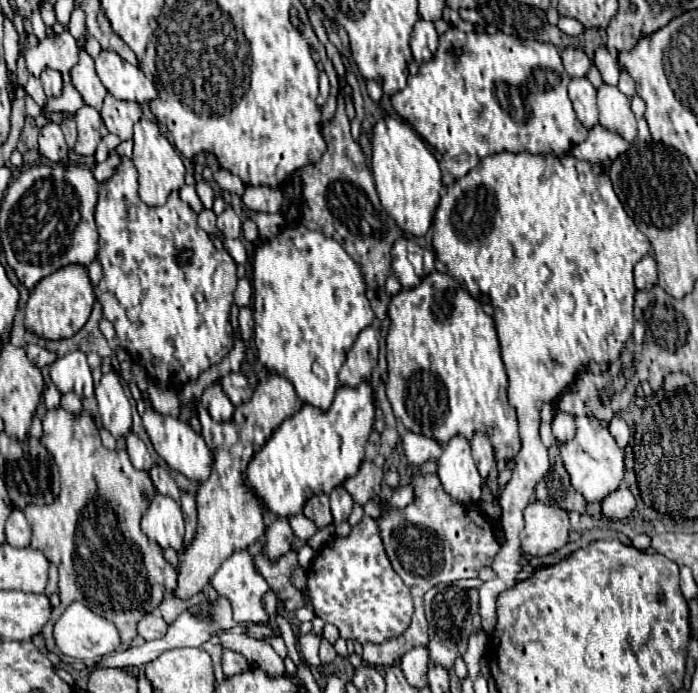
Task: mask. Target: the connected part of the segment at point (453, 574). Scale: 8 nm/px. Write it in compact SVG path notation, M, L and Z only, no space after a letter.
M414 475L412 485L416 489L416 499L406 509L390 509L390 503L380 501L378 535L382 537L386 555L394 567L394 571L402 577L404 585L412 591L414 617L410 627L390 641L370 645L362 645L362 657L370 665L388 667L402 659L402 655L414 645L428 647L428 622L424 611L424 593L434 585L452 583L458 579L468 579L478 575L478 567L490 565L500 545L494 537L494 529L490 521L486 521L478 509L478 505L462 505L450 499L444 493L436 475Z

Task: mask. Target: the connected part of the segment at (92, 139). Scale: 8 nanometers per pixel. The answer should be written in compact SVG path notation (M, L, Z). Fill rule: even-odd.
M84 105L82 109L78 109L76 113L76 123L78 123L78 139L76 139L76 147L74 153L78 155L94 155L98 143L100 143L100 113L88 105Z

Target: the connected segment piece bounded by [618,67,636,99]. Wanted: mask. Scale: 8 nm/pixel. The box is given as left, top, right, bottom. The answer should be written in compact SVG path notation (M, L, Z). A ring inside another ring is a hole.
M620 67L620 83L618 83L618 89L626 95L626 97L634 97L636 95L636 85L634 85L634 81L632 81L632 77Z

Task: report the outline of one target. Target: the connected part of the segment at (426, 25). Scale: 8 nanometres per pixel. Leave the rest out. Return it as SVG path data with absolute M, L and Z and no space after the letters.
M418 19L410 35L410 49L414 53L416 63L424 63L432 59L432 55L436 53L436 47L438 47L438 33L434 29L434 23Z

